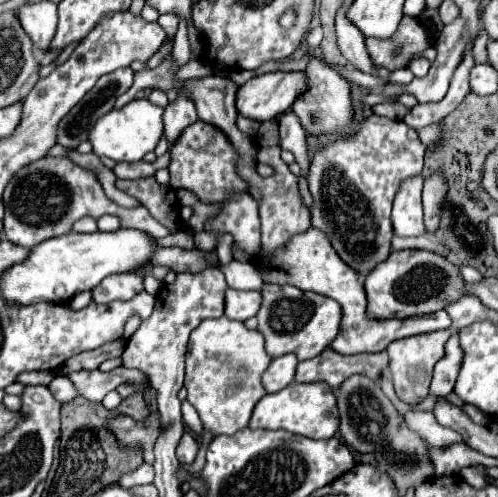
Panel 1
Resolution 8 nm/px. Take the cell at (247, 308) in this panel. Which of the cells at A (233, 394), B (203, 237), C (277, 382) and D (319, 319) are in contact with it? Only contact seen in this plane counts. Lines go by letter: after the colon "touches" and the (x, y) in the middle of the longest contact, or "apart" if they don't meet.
A: touches (232, 319)
B: apart
C: apart
D: touches (261, 302)

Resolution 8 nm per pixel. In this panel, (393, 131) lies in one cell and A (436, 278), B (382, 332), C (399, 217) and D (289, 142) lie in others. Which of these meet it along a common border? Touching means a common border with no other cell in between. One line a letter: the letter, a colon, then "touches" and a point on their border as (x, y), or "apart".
A: touches (377, 263)
B: touches (336, 251)
C: touches (394, 200)
D: touches (309, 164)

